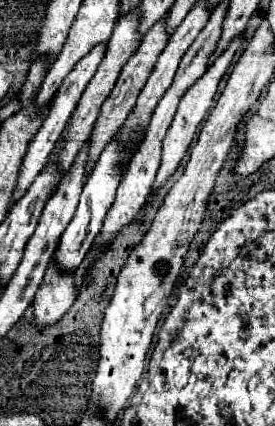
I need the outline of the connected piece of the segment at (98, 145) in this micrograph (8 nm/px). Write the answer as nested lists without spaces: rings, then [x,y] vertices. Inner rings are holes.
[[[161,19],[161,21],[143,37],[143,41],[141,41],[139,49],[135,51],[135,55],[123,65],[121,75],[119,75],[119,79],[117,79],[111,95],[105,99],[105,103],[103,103],[103,107],[101,107],[101,113],[99,113],[99,117],[97,117],[97,121],[95,121],[95,129],[93,129],[91,143],[89,143],[89,161],[87,161],[87,165],[85,165],[85,181],[87,181],[87,177],[91,175],[91,171],[93,171],[95,163],[97,163],[97,159],[99,159],[101,151],[105,149],[105,145],[115,137],[115,133],[121,129],[121,125],[125,123],[127,115],[131,113],[131,109],[133,109],[133,105],[135,105],[135,101],[137,101],[137,97],[139,97],[139,93],[141,93],[141,89],[143,89],[149,73],[153,71],[153,65],[155,65],[157,57],[161,55],[161,49],[165,49],[165,45],[167,45],[167,39],[165,39],[165,37],[167,37],[167,35],[165,35],[165,19]]]

